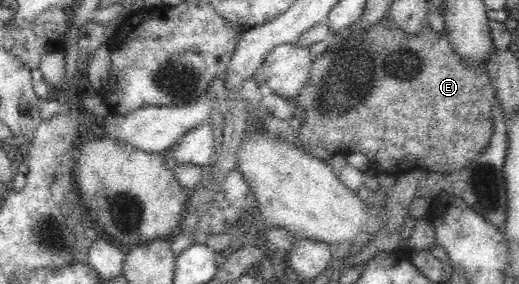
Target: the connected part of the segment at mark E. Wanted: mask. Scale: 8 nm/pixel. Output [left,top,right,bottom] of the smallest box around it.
[285,16,496,176]

